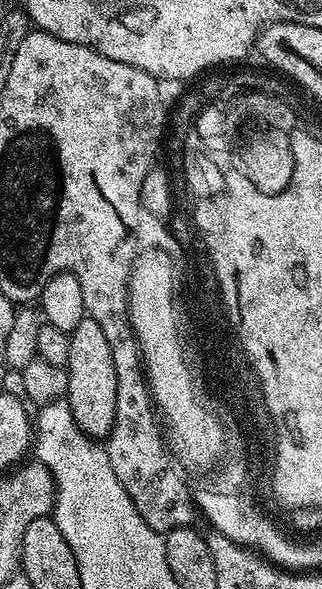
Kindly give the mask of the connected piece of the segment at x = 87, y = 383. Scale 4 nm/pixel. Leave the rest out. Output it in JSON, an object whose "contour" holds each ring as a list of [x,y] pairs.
{"contour":[[[85,317],[74,325],[68,336],[68,394],[66,401],[74,413],[74,421],[93,441],[107,440],[114,425],[115,398],[118,394],[118,377],[114,373],[114,357],[106,342],[106,333],[98,321]]]}

